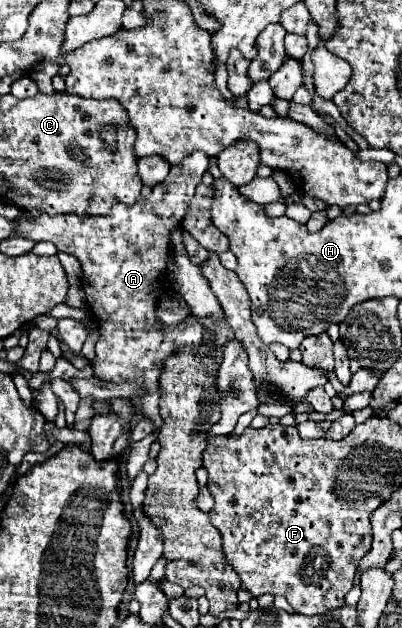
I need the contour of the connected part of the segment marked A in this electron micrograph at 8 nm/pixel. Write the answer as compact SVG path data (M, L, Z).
M194 152L182 164L172 166L168 178L162 184L158 184L148 198L138 198L138 202L134 206L116 204L110 210L110 214L106 214L106 216L80 218L74 214L56 214L56 216L42 214L34 220L18 218L18 236L30 238L34 242L40 242L40 240L54 242L58 250L70 252L80 260L82 272L84 272L82 288L86 292L86 304L90 306L90 310L98 322L98 332L100 332L100 338L96 342L96 360L94 360L94 370L96 370L98 378L110 380L110 382L132 382L144 390L144 396L138 396L140 412L142 412L142 418L150 420L156 426L156 430L154 430L154 434L148 434L144 440L130 444L130 454L128 454L128 464L126 464L130 484L134 482L136 474L142 470L144 462L148 460L150 444L156 440L156 436L162 428L162 418L158 414L158 400L160 400L160 374L164 368L164 360L174 356L178 352L178 348L198 350L202 346L204 334L206 334L202 318L198 318L194 314L188 314L180 324L174 324L174 326L166 326L156 318L160 300L162 300L164 292L168 292L168 286L170 286L170 282L166 278L168 276L168 256L170 256L170 232L176 226L180 226L180 222L188 210L188 204L196 192L196 186L200 184L206 170L208 170L208 156L204 152Z

